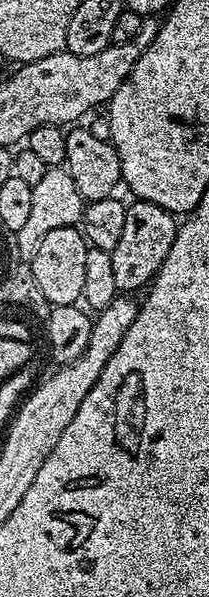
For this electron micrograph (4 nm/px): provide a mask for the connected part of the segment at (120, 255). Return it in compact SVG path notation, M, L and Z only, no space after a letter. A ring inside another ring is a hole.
M138 200L128 205L121 240L117 240L117 248L110 250L113 277L120 292L135 292L131 290L139 289L142 291L154 279L165 256L169 256L169 248L173 248L176 229L176 215L170 214L165 208Z

